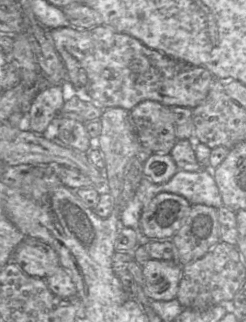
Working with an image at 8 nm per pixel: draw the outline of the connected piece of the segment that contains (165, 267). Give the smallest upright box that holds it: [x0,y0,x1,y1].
[143,259,182,301]

